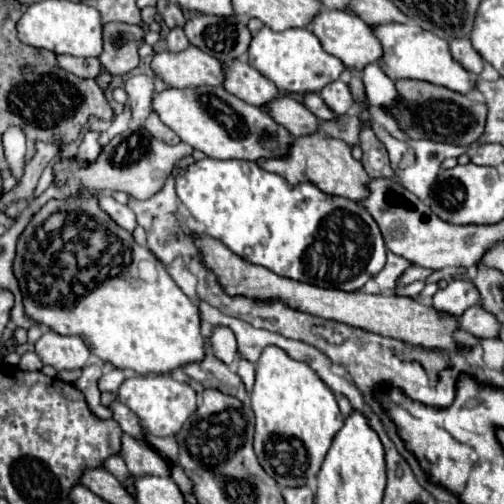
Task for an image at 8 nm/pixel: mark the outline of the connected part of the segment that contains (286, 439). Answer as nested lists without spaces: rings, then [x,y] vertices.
[[[266,347],[258,359],[256,367],[256,383],[250,393],[252,411],[256,417],[256,433],[254,433],[254,451],[258,455],[264,471],[280,485],[280,487],[300,487],[306,485],[310,477],[316,477],[320,465],[330,449],[332,437],[344,425],[344,417],[340,415],[338,403],[330,387],[318,377],[318,373],[304,361],[296,361],[284,353],[280,347]]]

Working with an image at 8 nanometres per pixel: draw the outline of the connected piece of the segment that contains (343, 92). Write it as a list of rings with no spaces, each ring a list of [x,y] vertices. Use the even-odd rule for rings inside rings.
[[[334,81],[330,85],[326,85],[322,89],[322,101],[336,113],[336,115],[344,115],[344,113],[350,113],[352,111],[352,105],[354,105],[354,99],[350,95],[350,89],[344,81]]]

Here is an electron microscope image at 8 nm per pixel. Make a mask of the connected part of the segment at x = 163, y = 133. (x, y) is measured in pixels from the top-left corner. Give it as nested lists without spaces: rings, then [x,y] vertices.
[[[150,113],[150,117],[148,117],[146,123],[144,123],[144,129],[146,129],[148,133],[152,133],[152,137],[156,137],[156,139],[168,143],[168,145],[180,143],[180,137],[178,137],[172,129],[168,129],[168,127],[158,119],[156,113]]]

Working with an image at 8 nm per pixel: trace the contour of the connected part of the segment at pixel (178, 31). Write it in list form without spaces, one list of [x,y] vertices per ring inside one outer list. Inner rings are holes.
[[[182,27],[170,29],[170,33],[168,33],[168,37],[166,37],[166,43],[168,43],[168,49],[170,49],[170,51],[182,51],[182,49],[186,49],[186,47],[190,45],[188,39],[186,39],[186,35],[184,35],[184,29],[182,29]]]

